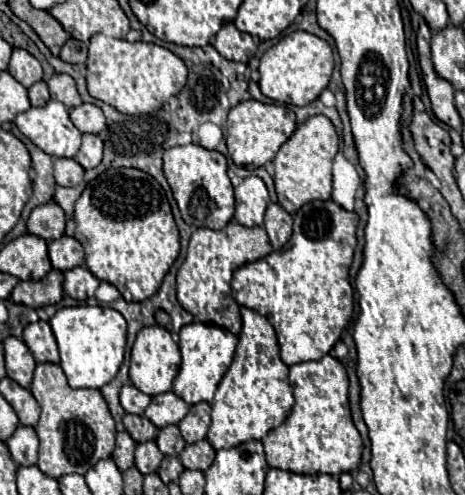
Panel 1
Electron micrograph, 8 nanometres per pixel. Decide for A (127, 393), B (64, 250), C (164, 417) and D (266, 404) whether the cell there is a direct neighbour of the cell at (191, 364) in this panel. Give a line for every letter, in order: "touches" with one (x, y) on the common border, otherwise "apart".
A: apart
B: apart
C: touches (181, 398)
D: touches (226, 370)

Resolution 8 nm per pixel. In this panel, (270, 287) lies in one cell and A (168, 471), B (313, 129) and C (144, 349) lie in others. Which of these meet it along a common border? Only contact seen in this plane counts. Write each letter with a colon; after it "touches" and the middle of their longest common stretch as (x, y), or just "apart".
A: apart
B: touches (311, 201)
C: apart

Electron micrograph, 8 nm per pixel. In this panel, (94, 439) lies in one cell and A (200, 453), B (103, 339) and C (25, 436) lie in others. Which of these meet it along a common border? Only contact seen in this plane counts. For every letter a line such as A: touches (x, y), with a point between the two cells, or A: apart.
A: apart
B: touches (73, 386)
C: touches (38, 443)

